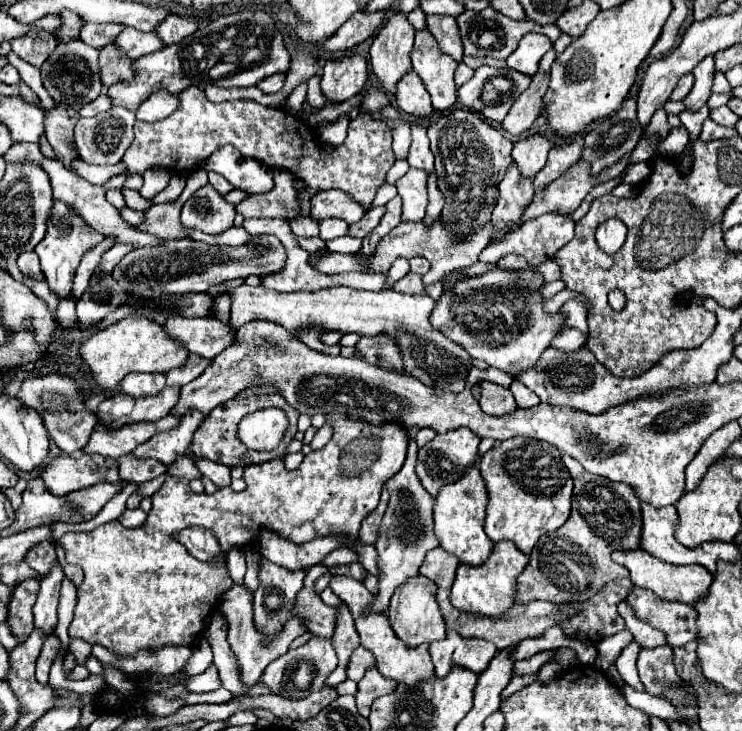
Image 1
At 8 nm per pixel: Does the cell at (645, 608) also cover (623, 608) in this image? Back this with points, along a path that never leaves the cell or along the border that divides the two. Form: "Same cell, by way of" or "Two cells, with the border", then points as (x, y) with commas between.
Two cells, with the border (627, 599), (627, 603), (632, 606), (635, 615), (640, 620), (664, 632), (667, 643)

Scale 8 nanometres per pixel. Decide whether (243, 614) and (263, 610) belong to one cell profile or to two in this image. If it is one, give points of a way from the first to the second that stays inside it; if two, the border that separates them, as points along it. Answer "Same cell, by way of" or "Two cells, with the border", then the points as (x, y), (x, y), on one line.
Two cells, with the border (254, 593), (254, 624), (267, 637), (274, 637), (278, 632), (281, 632), (284, 624), (287, 624), (291, 617)

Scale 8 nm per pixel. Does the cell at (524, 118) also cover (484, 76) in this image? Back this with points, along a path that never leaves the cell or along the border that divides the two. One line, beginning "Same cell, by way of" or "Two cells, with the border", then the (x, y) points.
Two cells, with the border (501, 123), (508, 115), (509, 109), (512, 108), (518, 96), (528, 88), (532, 77)

